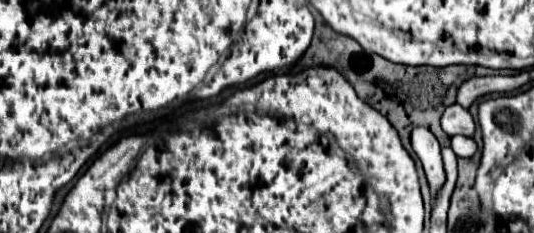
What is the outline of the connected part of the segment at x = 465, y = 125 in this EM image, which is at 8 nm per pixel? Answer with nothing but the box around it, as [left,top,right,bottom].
[441,104,475,136]

